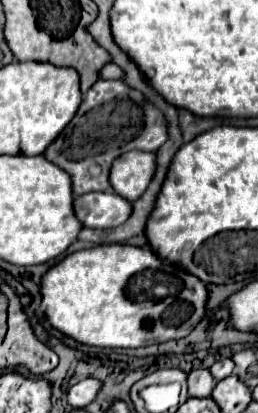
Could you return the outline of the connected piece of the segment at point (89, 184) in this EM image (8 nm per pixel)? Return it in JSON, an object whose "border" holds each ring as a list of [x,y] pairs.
{"border":[[[98,81],[84,95],[84,101],[70,121],[68,129],[46,149],[44,157],[72,173],[72,187],[76,195],[90,191],[110,191],[112,161],[126,151],[156,151],[168,139],[166,117],[142,91],[128,87],[124,81]]]}

